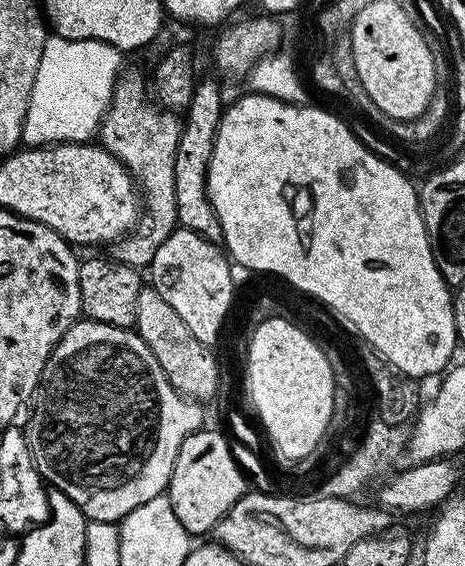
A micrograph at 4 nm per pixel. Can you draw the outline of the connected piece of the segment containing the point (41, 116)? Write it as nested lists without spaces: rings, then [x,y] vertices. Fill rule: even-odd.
[[[53,33],[43,45],[43,61],[35,73],[21,143],[26,148],[55,143],[88,143],[98,134],[101,119],[122,74],[122,52],[94,39],[65,39]]]

